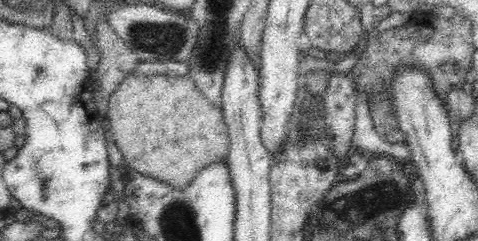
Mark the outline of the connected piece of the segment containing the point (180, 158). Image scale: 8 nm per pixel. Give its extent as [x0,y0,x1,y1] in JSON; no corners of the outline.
[107,71,230,189]

